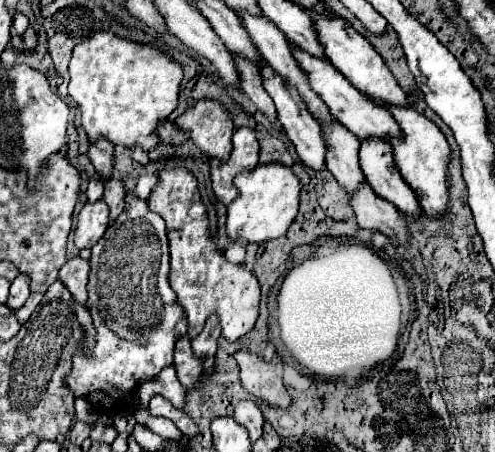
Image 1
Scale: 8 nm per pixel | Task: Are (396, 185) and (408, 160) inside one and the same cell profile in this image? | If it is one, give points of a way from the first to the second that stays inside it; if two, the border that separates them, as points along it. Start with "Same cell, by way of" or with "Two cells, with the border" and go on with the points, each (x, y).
Two cells, with the border (392, 144), (399, 171), (402, 173), (403, 179), (406, 179), (407, 183), (409, 183), (411, 189), (415, 191), (419, 205), (424, 212)

